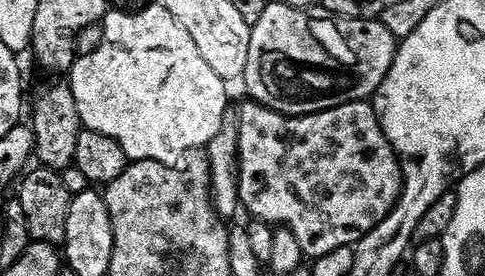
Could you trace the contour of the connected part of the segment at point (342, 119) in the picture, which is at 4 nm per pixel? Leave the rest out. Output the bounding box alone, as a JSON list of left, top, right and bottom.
[237,100,401,260]

